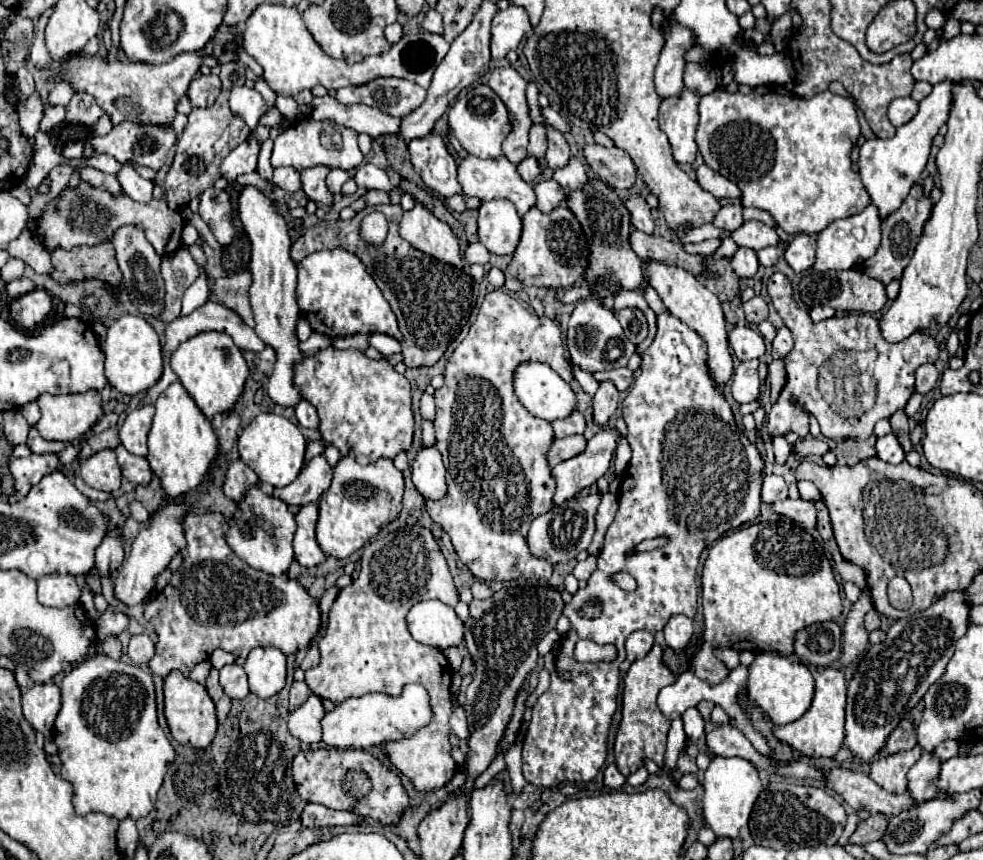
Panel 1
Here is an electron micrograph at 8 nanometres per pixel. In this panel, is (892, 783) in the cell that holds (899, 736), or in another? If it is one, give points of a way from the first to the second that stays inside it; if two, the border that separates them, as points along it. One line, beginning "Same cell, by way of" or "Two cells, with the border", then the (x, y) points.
Two cells, with the border (878, 756), (889, 756), (894, 755), (895, 753), (910, 751), (911, 749), (914, 749), (918, 744)

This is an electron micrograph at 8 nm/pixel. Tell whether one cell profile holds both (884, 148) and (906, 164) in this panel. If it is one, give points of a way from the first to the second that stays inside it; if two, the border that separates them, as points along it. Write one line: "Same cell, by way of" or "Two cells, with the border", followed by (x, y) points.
Same cell, by way of (890, 158)

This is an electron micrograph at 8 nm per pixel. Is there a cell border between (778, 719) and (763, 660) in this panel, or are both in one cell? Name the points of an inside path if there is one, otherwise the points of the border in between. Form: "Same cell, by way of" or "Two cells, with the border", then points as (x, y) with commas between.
Same cell, by way of (772, 676)

